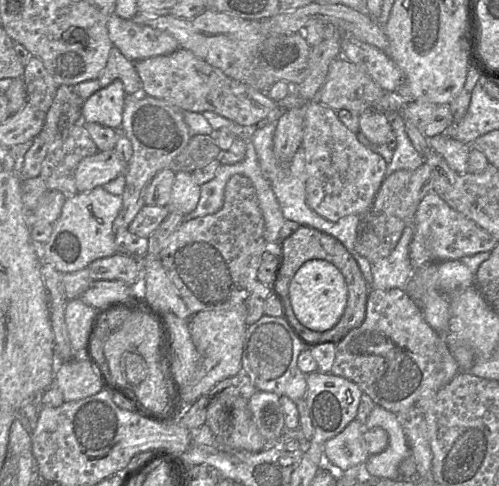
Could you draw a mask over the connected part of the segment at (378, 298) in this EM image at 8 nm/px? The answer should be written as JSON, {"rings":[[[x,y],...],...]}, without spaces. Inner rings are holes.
{"rings":[[[371,289],[365,319],[336,344],[335,360],[330,373],[356,383],[375,405],[399,414],[416,407],[416,402],[422,396],[437,392],[449,383],[459,373],[459,367],[443,335],[427,323],[421,308],[405,289]]]}

